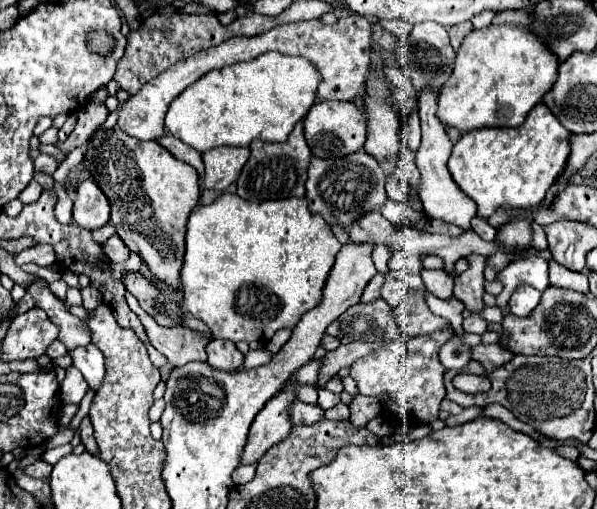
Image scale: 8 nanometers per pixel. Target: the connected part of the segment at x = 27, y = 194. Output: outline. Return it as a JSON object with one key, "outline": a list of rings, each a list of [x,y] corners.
{"outline":[[[31,181],[19,195],[19,199],[27,205],[27,203],[35,203],[39,199],[39,195],[43,193],[43,187],[37,183],[37,181]]]}

